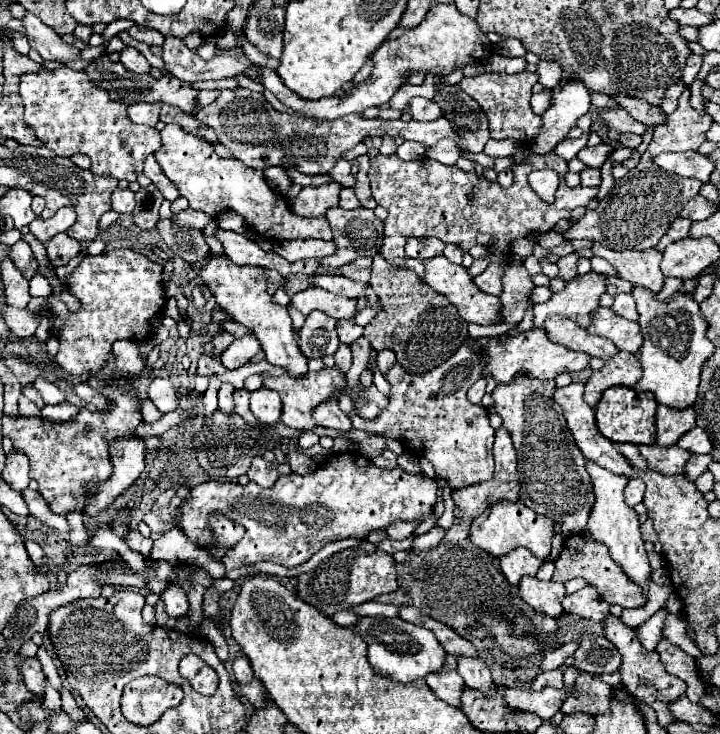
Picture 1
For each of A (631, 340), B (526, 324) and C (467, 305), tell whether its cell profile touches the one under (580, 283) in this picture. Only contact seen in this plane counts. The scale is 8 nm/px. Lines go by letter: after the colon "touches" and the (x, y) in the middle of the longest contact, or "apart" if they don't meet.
A: touches (590, 314)
B: touches (532, 317)
C: apart

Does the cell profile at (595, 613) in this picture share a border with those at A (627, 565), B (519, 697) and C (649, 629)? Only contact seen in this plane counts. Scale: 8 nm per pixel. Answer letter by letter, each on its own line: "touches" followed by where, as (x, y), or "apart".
A: apart
B: apart
C: apart

